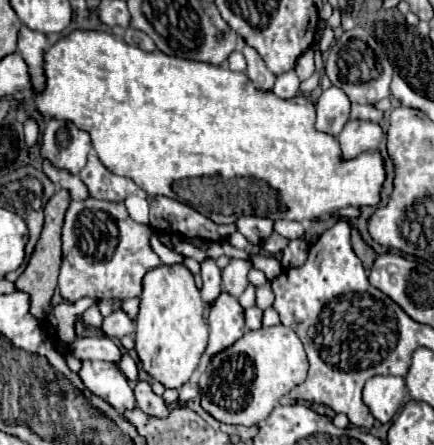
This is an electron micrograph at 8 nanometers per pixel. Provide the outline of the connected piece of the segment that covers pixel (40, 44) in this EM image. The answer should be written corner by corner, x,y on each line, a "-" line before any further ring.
21,28
19,32
19,54
25,60
25,64
29,66
29,76
31,76
31,88
35,94
43,92
43,84
45,84
45,76
43,76
43,54
49,48
45,34
41,32
33,32
29,28

